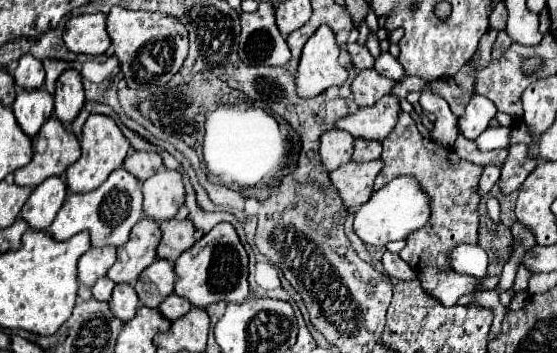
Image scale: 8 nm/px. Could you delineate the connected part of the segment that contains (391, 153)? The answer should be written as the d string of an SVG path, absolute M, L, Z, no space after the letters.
M404 111L398 113L398 123L392 133L382 141L382 149L384 151L380 159L384 161L384 167L374 181L374 191L382 189L388 181L400 175L410 175L430 197L430 221L422 229L416 229L406 237L406 247L400 251L400 257L418 269L426 265L448 269L450 247L454 247L456 243L468 243L468 235L478 233L476 211L480 203L478 179L482 167L460 159L452 149L442 147L432 139L424 139L416 129L414 119Z

